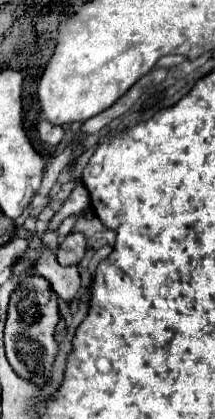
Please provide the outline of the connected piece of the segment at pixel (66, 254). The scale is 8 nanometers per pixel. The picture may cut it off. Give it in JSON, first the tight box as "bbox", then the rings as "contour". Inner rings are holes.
{"bbox":[57,233,87,265],"contour":[[[69,233],[57,249],[57,261],[61,265],[77,265],[87,251],[87,239],[83,233]]]}

